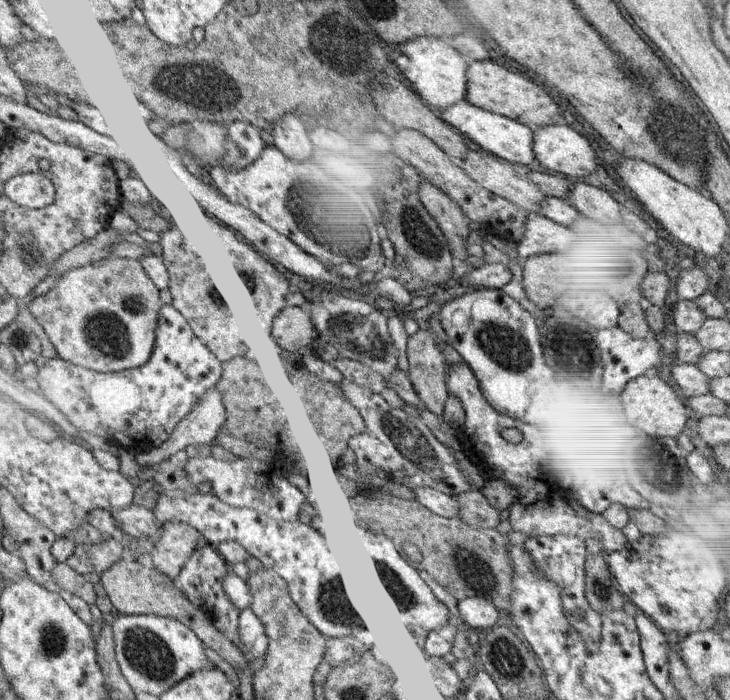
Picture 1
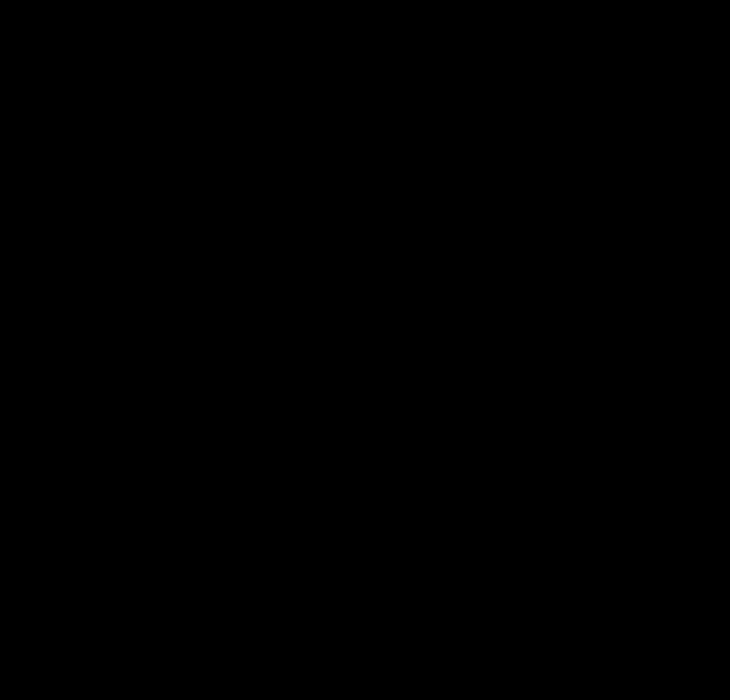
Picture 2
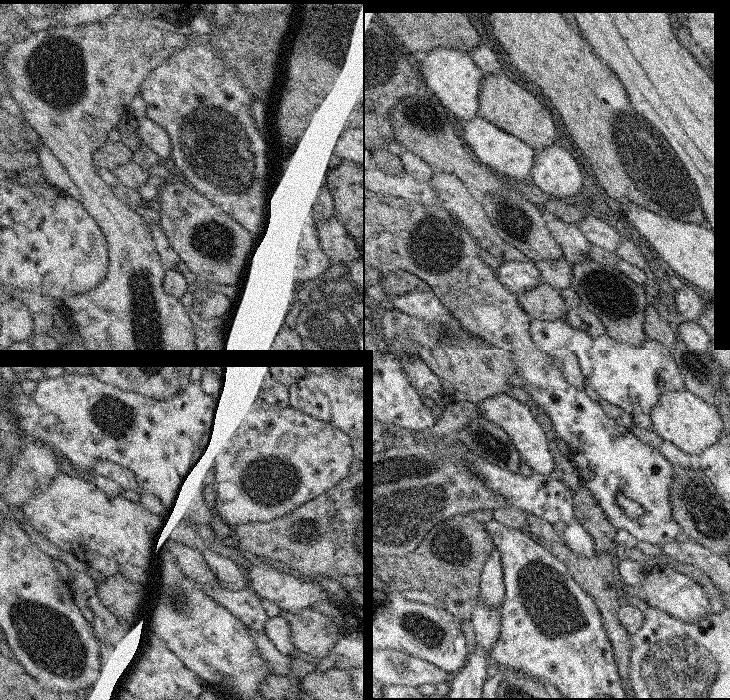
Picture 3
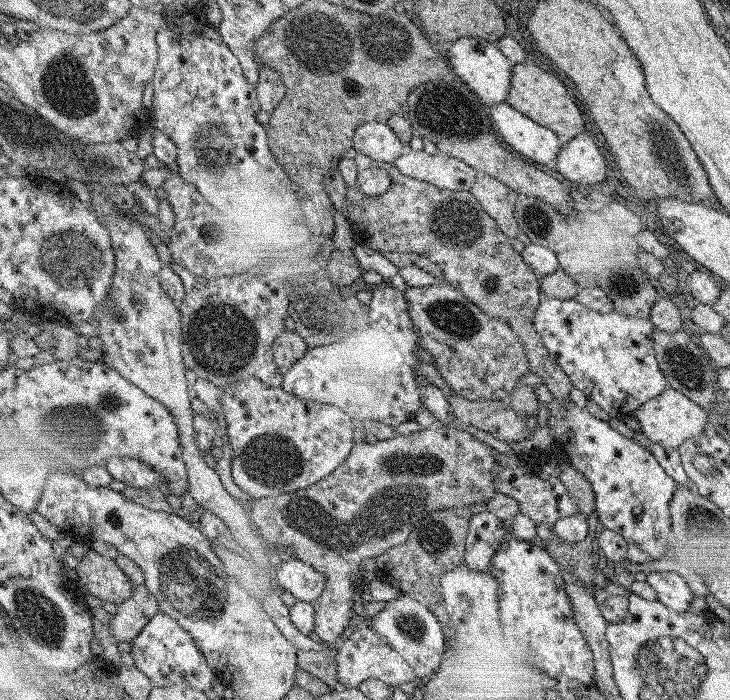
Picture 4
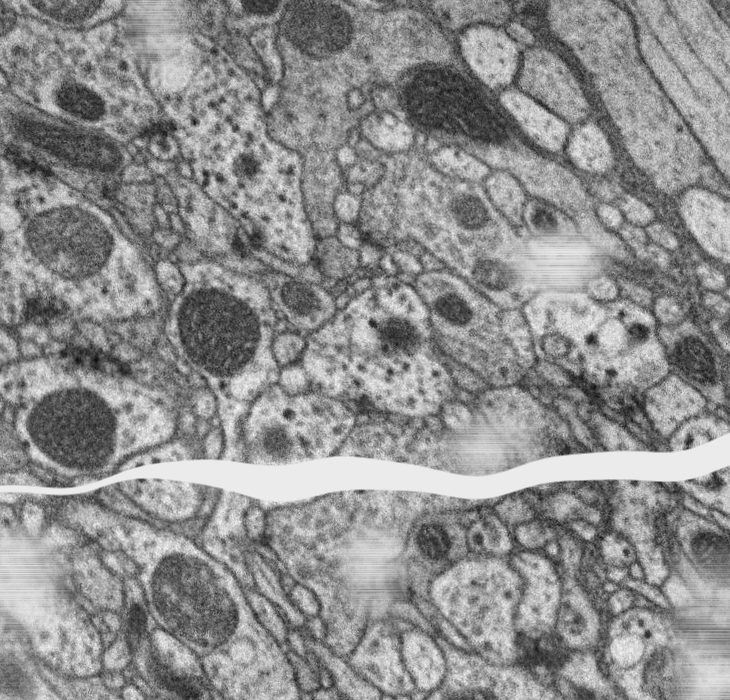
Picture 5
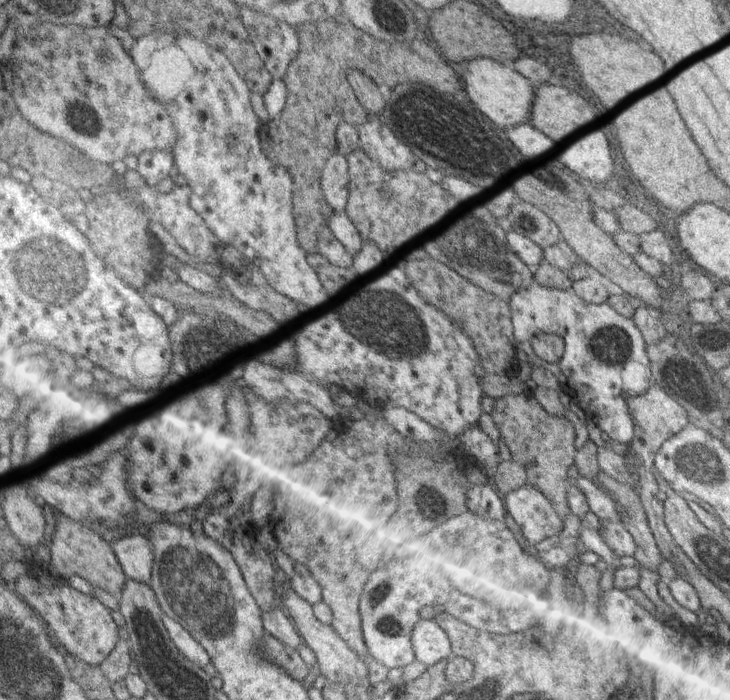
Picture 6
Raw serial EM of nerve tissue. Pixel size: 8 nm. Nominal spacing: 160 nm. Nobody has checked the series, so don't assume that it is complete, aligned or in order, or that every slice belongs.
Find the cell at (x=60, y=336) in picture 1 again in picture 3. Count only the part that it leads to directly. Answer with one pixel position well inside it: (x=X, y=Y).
(x=72, y=81)

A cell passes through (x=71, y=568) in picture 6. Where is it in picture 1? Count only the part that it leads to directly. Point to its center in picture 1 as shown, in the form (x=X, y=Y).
(x=133, y=588)

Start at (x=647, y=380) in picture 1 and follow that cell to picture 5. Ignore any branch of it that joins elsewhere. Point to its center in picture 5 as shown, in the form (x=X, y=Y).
(x=668, y=405)

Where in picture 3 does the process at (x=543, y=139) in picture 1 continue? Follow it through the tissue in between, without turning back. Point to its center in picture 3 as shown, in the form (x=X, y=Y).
(x=557, y=171)

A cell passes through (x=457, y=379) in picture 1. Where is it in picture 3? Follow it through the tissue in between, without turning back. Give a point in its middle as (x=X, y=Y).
(x=525, y=430)

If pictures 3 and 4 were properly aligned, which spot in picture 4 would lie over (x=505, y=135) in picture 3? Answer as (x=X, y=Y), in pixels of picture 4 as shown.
(x=519, y=120)

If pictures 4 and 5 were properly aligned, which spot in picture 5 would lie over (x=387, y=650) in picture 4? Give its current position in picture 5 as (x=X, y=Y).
(x=388, y=663)

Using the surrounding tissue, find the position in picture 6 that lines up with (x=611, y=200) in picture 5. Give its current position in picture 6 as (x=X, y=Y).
(x=598, y=203)

